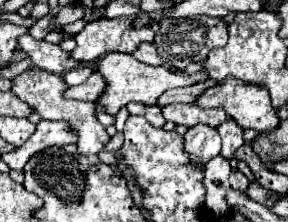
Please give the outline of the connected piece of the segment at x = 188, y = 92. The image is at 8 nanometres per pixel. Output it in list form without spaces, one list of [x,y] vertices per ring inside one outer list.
[[[212,78],[206,80],[206,82],[200,82],[200,84],[192,84],[192,86],[184,86],[184,88],[172,88],[168,92],[164,92],[164,96],[160,96],[158,100],[158,106],[164,108],[166,104],[172,104],[172,102],[192,102],[196,100],[196,96],[200,96],[200,92],[204,92],[204,88],[216,84]]]

